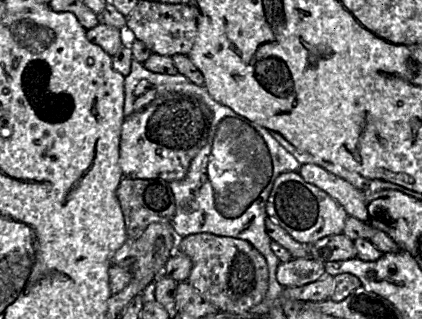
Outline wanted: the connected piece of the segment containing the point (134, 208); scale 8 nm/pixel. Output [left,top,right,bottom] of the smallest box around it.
[116,177,176,239]

